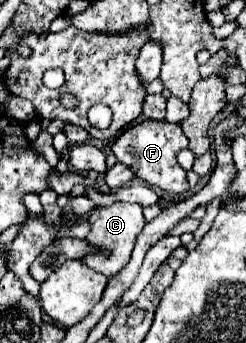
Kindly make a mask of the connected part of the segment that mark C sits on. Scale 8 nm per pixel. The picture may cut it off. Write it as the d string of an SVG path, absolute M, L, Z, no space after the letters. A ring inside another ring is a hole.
M115 201L111 205L103 205L103 207L95 207L89 217L87 217L89 225L91 225L91 231L89 235L85 237L85 241L95 247L97 251L95 253L87 253L81 261L103 273L105 277L113 277L117 271L121 271L127 263L129 263L129 257L131 257L131 251L135 247L135 241L137 241L137 235L143 231L143 227L147 225L143 213L141 213L141 205L139 203L125 203L125 201Z

